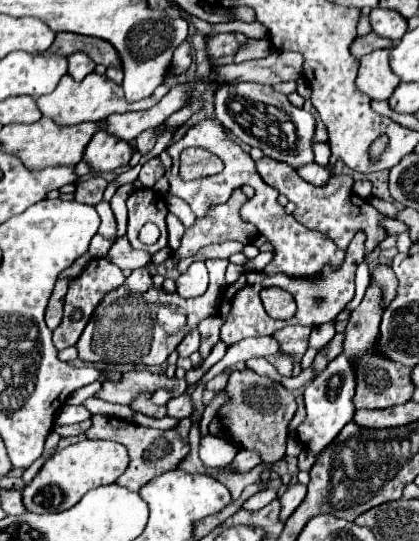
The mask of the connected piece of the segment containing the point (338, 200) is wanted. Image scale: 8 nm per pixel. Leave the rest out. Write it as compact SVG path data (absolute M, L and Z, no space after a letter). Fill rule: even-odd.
M270 157L258 159L256 161L256 169L260 173L260 177L264 177L264 181L278 189L278 193L286 195L290 203L296 205L294 209L294 219L302 225L306 225L308 229L316 229L320 233L326 233L332 241L341 249L345 248L345 241L350 241L354 235L354 227L364 227L366 233L366 255L370 255L386 237L388 233L384 231L384 227L380 225L382 221L386 221L388 217L384 213L380 213L374 205L370 205L364 199L364 211L360 207L360 197L352 193L352 179L348 175L330 175L328 183L318 187L312 185L308 181L304 181L288 163L284 161L276 161Z

